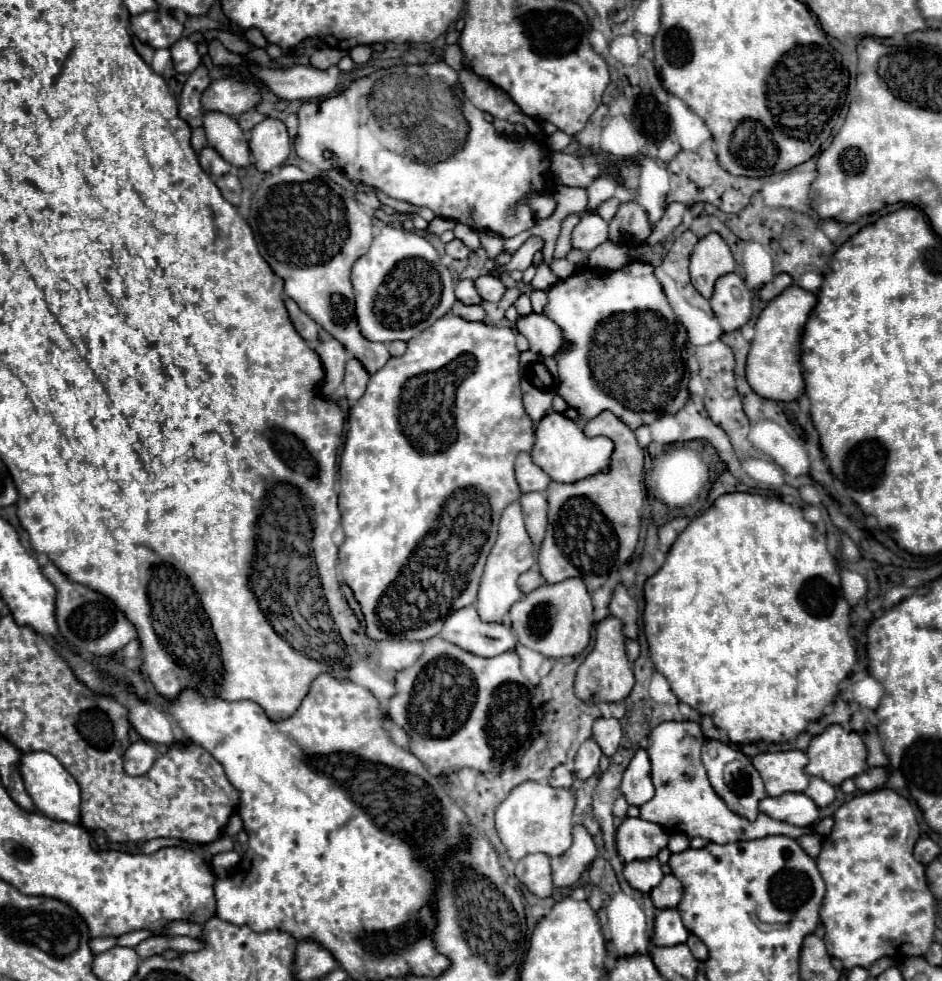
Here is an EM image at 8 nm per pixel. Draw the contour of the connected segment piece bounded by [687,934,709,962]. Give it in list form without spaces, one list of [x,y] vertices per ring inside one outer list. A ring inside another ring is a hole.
[[[693,934],[689,936],[689,940],[687,940],[687,946],[691,948],[691,952],[695,954],[695,958],[699,960],[699,962],[705,962],[707,958],[709,958],[709,952],[707,952],[707,946],[699,940],[699,938],[695,938]]]

